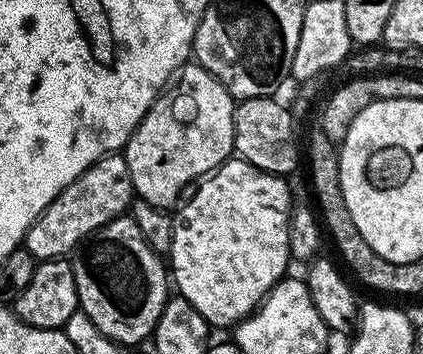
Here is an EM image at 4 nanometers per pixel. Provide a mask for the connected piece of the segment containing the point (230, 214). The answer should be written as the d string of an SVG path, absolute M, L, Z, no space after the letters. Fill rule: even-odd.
M229 157L179 204L172 220L174 241L170 252L170 275L175 290L176 287L180 290L177 291L179 298L190 301L190 305L202 313L209 328L235 328L260 306L276 282L289 274L288 220L294 198L284 183L287 182L281 176L266 173L245 159Z

